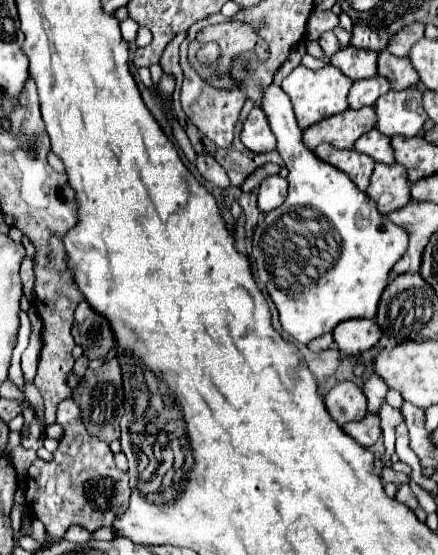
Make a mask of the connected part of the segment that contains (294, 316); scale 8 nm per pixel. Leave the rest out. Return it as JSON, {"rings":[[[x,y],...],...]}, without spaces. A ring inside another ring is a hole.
{"rings":[[[269,85],[265,89],[261,109],[277,137],[277,151],[289,169],[289,195],[281,207],[265,213],[263,221],[253,231],[255,273],[273,299],[283,329],[299,343],[309,343],[323,333],[333,331],[333,327],[345,319],[375,317],[379,297],[389,283],[389,273],[407,249],[409,233],[381,215],[373,199],[369,199],[349,175],[319,159],[315,151],[303,143],[303,129],[299,127],[291,101],[281,87]],[[309,206],[317,208],[317,213],[301,209]],[[321,213],[343,241],[341,247],[335,247],[339,249],[337,261],[333,253],[331,257],[303,257],[301,245],[305,249],[305,241],[309,245],[323,233],[315,223],[321,221]],[[289,241],[293,245],[285,245]]]}

